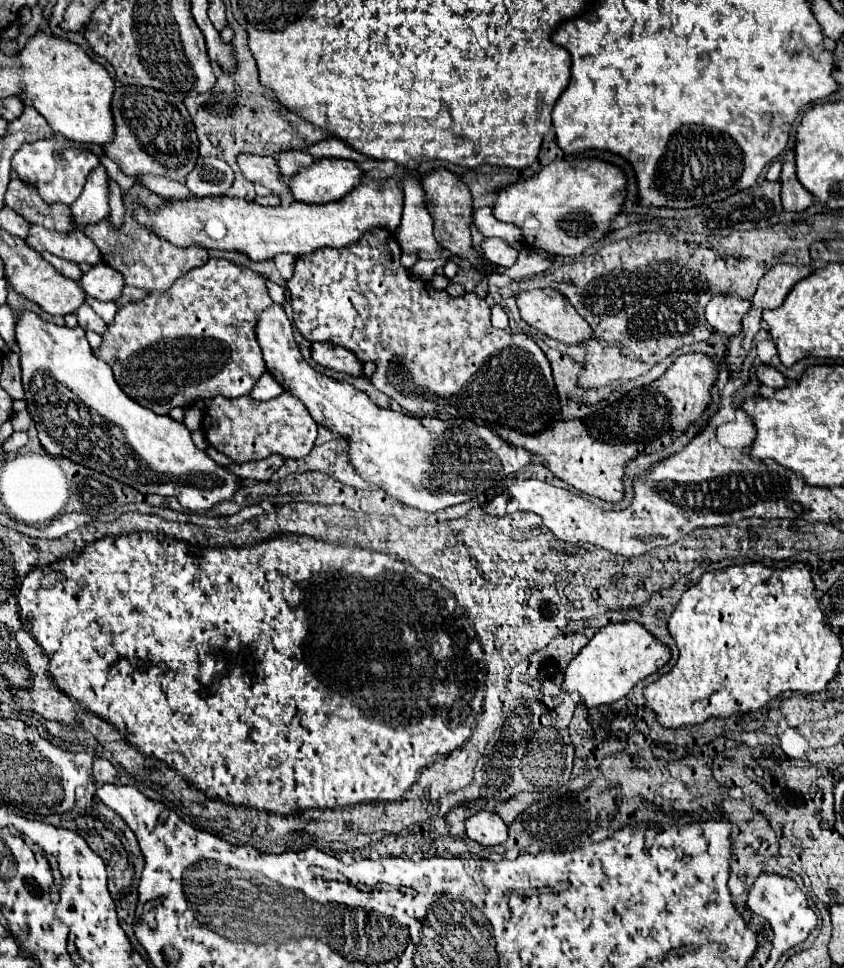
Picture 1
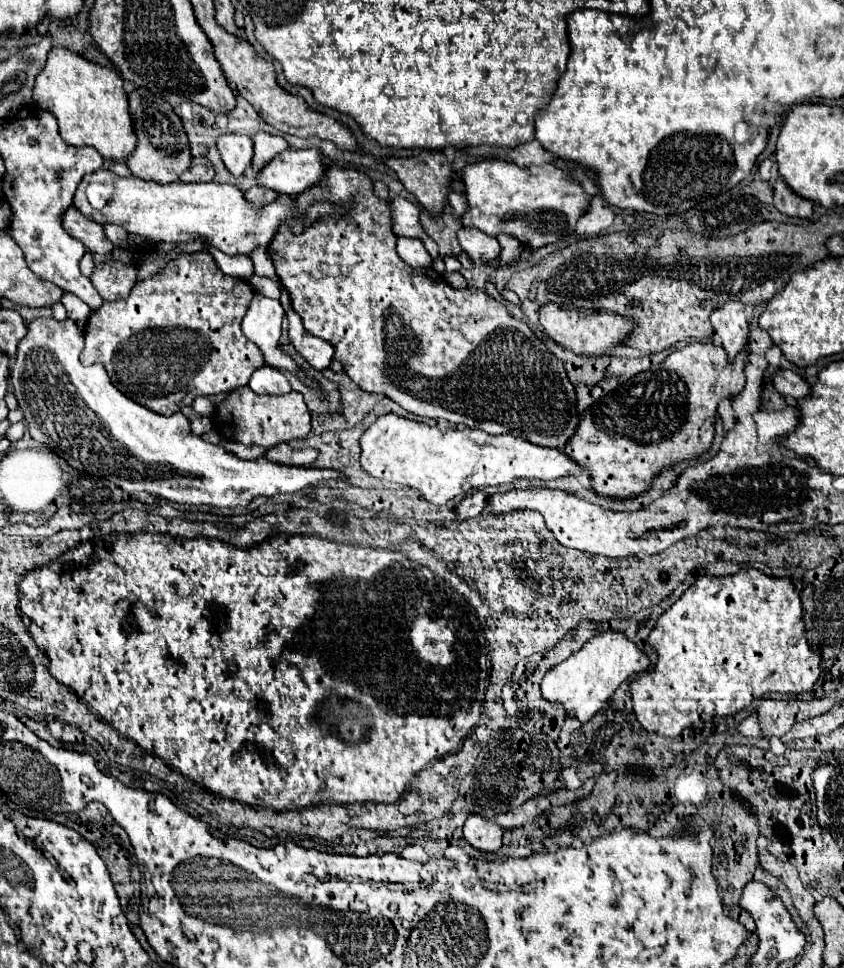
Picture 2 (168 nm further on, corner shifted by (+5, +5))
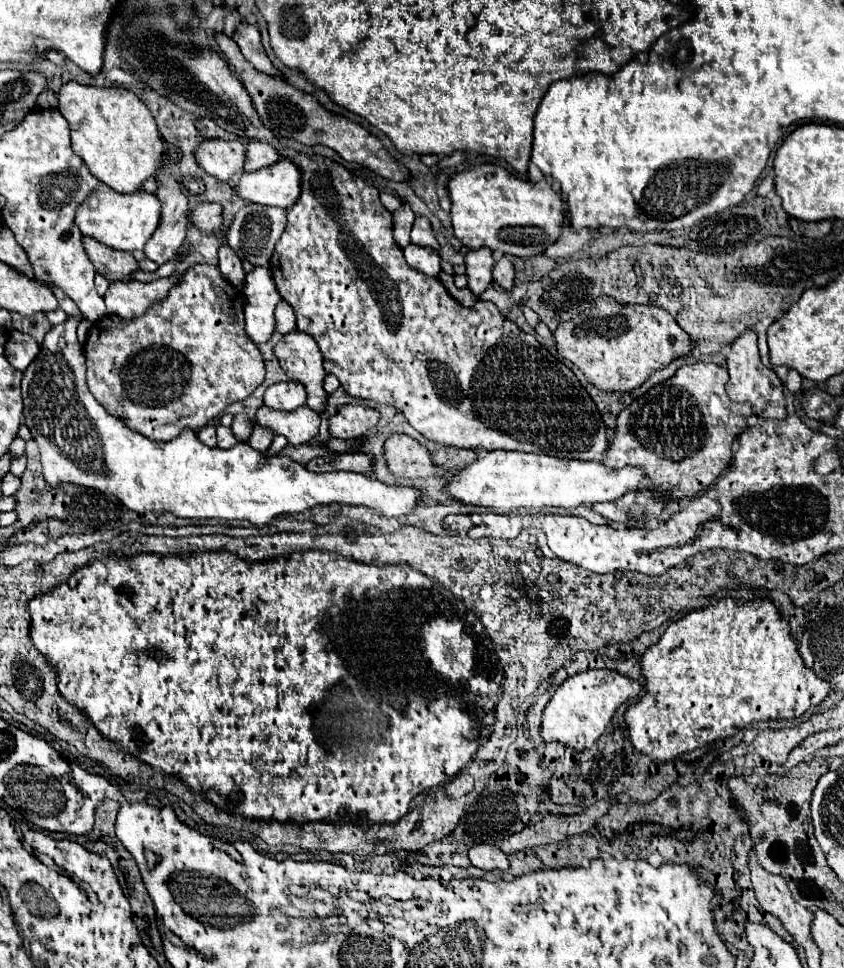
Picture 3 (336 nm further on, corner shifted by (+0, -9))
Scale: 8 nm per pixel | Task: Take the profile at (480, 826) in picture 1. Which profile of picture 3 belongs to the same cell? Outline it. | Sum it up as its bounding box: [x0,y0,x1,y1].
[469,844,509,870]

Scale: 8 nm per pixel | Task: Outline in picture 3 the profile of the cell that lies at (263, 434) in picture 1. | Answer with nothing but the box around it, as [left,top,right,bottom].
[257,406,321,444]

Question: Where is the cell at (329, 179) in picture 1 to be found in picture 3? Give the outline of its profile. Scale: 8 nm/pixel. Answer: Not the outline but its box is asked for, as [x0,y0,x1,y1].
[235,160,301,208]

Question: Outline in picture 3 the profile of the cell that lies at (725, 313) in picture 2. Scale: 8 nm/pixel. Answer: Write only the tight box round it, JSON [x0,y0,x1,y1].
[727,330,787,420]

